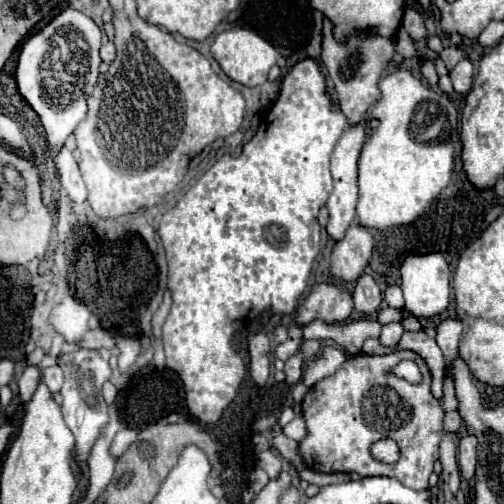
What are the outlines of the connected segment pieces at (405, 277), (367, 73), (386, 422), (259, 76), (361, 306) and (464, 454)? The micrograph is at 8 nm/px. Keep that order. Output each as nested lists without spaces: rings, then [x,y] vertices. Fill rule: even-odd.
[[[408,253],[400,265],[400,287],[404,291],[406,309],[416,317],[440,315],[450,303],[450,267],[442,253]]]
[[[324,19],[324,41],[322,41],[322,63],[328,69],[328,75],[334,81],[338,101],[340,101],[340,111],[346,115],[348,125],[350,123],[360,123],[370,107],[378,101],[380,91],[378,91],[378,79],[382,77],[382,71],[386,65],[392,61],[394,55],[394,43],[390,39],[384,39],[380,35],[370,35],[368,39],[350,39],[346,45],[338,43],[332,37],[332,23]]]
[[[398,351],[392,355],[370,357],[354,355],[330,377],[318,381],[302,401],[302,415],[306,419],[308,437],[300,443],[300,453],[308,469],[322,473],[358,473],[358,475],[386,475],[394,477],[406,487],[424,491],[428,477],[438,459],[438,443],[442,437],[442,405],[430,393],[430,371],[424,359],[412,351]],[[412,359],[422,373],[418,385],[396,375],[384,375],[392,365]],[[380,439],[394,439],[400,447],[400,459],[386,465],[372,457],[370,447]]]
[[[246,27],[222,31],[210,45],[210,53],[230,79],[234,79],[236,83],[242,83],[246,87],[256,87],[256,85],[266,83],[268,71],[276,63],[276,57],[278,57],[276,49],[266,39],[262,39],[258,33],[254,33],[252,29],[246,29]]]
[[[360,275],[356,289],[354,289],[354,309],[364,315],[372,315],[380,309],[382,291],[380,285],[370,275]]]
[[[464,435],[460,439],[460,447],[458,447],[458,465],[460,465],[460,473],[466,481],[474,479],[476,473],[476,437],[474,435]]]

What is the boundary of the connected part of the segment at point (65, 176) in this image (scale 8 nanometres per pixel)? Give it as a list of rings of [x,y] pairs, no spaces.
[[[62,147],[62,151],[58,151],[58,155],[54,155],[54,163],[56,163],[58,175],[60,175],[60,185],[70,195],[70,199],[74,199],[76,203],[86,201],[86,187],[80,177],[74,155],[66,147]]]

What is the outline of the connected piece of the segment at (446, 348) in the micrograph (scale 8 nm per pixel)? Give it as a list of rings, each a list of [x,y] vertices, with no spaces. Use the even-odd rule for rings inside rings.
[[[448,317],[438,325],[438,335],[436,335],[436,343],[442,349],[444,357],[446,357],[446,365],[452,363],[452,359],[458,355],[458,341],[460,341],[460,333],[462,333],[462,321],[456,317]]]

